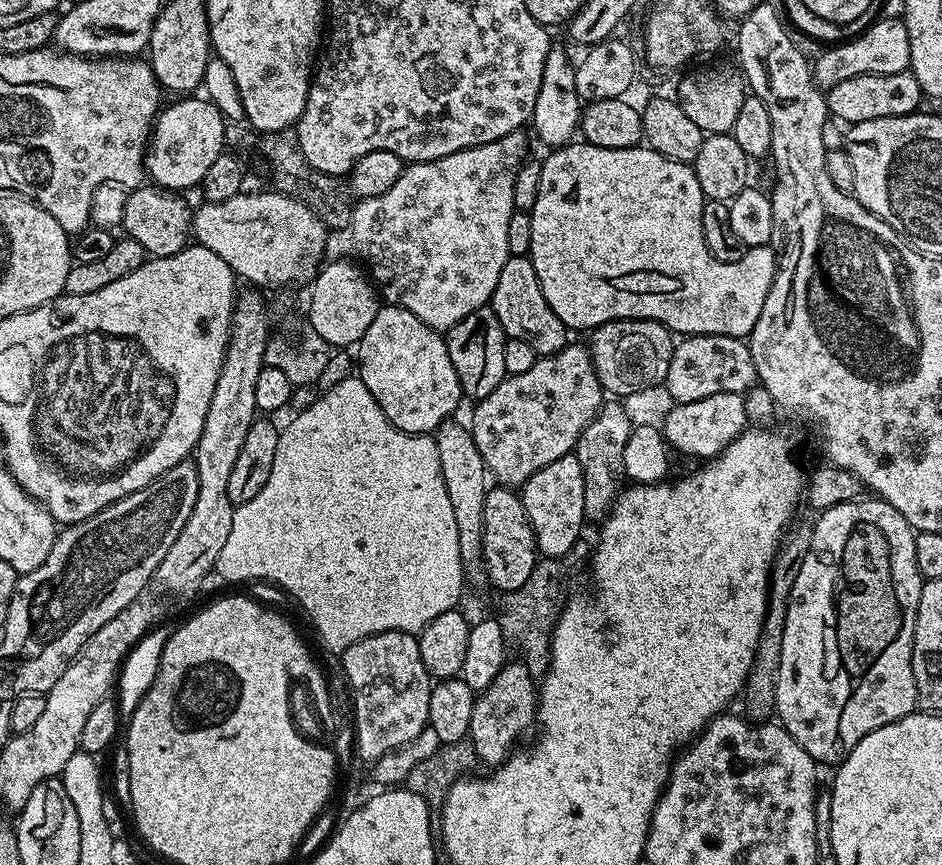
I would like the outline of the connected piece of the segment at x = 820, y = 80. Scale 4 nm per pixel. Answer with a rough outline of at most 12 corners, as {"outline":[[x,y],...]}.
{"outline":[[873,19],[814,60],[827,90],[909,71],[903,19]]}

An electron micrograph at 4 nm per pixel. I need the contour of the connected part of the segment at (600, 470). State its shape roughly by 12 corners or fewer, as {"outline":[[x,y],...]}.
{"outline":[[605,403],[574,449],[584,519],[603,521],[626,480],[634,420]]}

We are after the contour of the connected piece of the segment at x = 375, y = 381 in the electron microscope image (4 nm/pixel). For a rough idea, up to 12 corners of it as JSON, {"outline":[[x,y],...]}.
{"outline":[[381,307],[355,352],[398,430],[435,433],[462,401],[447,339]]}

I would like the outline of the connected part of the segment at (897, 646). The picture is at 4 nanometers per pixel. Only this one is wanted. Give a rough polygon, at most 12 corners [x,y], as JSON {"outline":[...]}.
{"outline":[[814,520],[775,719],[821,765],[917,711],[914,530]]}

